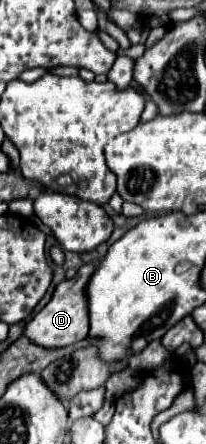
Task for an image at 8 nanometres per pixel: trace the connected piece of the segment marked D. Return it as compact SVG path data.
M87 263L77 271L73 279L61 281L53 291L51 301L27 323L25 337L29 337L33 343L47 347L47 349L67 347L67 345L73 345L85 339L89 335L89 309L87 309L87 291L85 289L95 269L97 269L97 263Z

